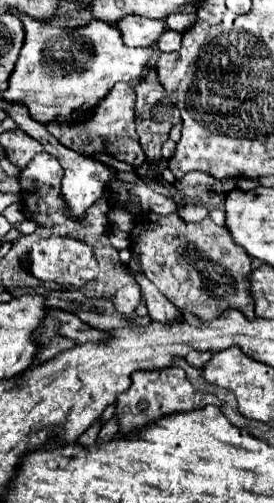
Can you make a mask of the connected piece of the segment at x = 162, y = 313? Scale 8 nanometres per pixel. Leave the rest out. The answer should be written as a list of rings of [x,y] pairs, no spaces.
[[[134,273],[134,277],[140,283],[140,289],[142,289],[142,295],[146,299],[146,305],[148,305],[148,311],[150,311],[150,319],[152,321],[166,323],[166,319],[174,319],[174,315],[180,315],[182,313],[182,311],[174,309],[172,303],[166,297],[162,297],[162,293],[144,275]]]

